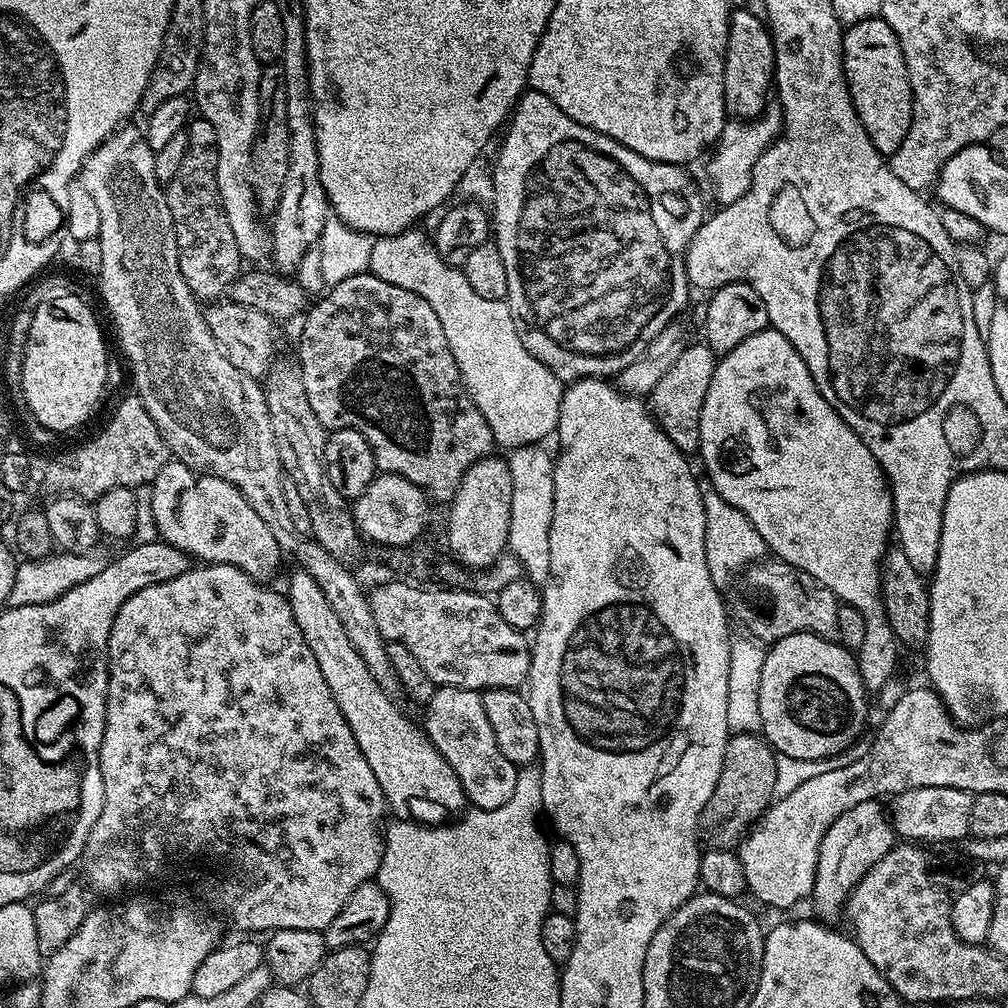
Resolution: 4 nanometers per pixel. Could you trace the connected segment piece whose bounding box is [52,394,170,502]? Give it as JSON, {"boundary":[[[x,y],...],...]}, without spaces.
{"boundary":[[[129,394],[116,408],[108,425],[93,440],[64,452],[52,464],[52,480],[57,489],[67,490],[81,500],[95,501],[106,490],[131,488],[152,484],[164,464],[170,460],[170,449],[154,418],[135,394]]]}

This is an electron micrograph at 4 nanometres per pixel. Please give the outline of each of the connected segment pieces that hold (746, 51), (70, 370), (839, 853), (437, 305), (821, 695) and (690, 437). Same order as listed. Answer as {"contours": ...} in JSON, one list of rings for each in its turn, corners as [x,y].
{"contours":[[[[740,8],[728,17],[728,41],[724,55],[724,107],[729,117],[742,121],[755,120],[765,111],[769,103],[768,92],[770,96],[774,88],[776,51],[772,45],[772,34],[767,23],[757,16]]],[[[79,296],[51,299],[37,307],[30,326],[29,340],[23,346],[21,388],[28,403],[27,411],[49,433],[68,432],[84,424],[92,416],[104,383],[108,380],[108,352],[104,349],[104,336],[92,308]]],[[[880,800],[858,802],[858,806],[850,806],[846,814],[842,814],[826,830],[822,842],[818,846],[818,866],[812,887],[811,903],[816,903],[815,915],[824,922],[836,922],[841,919],[842,906],[847,905],[852,888],[878,863],[891,848],[895,848],[898,837],[889,813]]],[[[413,226],[408,231],[393,236],[375,237],[368,271],[373,276],[382,278],[382,282],[394,282],[394,286],[402,286],[402,290],[410,290],[410,294],[418,294],[418,298],[426,298],[426,302],[430,302],[434,314],[438,314],[438,322],[442,322],[442,330],[446,334],[446,342],[450,342],[454,362],[458,362],[464,388],[478,410],[482,410],[482,418],[486,418],[492,439],[499,447],[501,444],[504,450],[511,450],[544,442],[548,435],[551,437],[555,433],[565,385],[549,368],[542,366],[542,362],[538,362],[538,358],[534,358],[534,354],[530,354],[526,346],[522,346],[522,338],[518,338],[507,299],[482,298],[482,294],[477,294],[470,282],[466,282],[463,271],[450,266],[438,254],[429,233],[427,236],[420,230]]],[[[795,632],[775,641],[764,653],[758,706],[762,714],[762,736],[781,757],[790,760],[827,760],[844,752],[864,732],[870,693],[860,677],[857,657],[836,640],[825,640],[813,632]]],[[[689,343],[678,354],[674,366],[666,370],[665,376],[658,381],[658,386],[648,393],[646,403],[652,417],[658,422],[660,429],[685,454],[692,454],[700,447],[700,419],[702,418],[702,402],[706,402],[706,390],[710,390],[710,378],[714,378],[714,370],[718,356],[707,344]]]]}

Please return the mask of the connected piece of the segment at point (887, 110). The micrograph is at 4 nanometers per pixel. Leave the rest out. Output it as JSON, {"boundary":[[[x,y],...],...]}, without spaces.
{"boundary":[[[880,16],[853,24],[844,32],[844,77],[870,142],[885,154],[896,152],[912,121],[912,91],[902,46],[894,30]]]}

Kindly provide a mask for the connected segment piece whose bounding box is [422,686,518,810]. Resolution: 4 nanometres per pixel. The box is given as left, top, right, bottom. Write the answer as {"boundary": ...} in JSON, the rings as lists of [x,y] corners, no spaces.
{"boundary":[[[440,686],[430,702],[423,705],[422,712],[424,733],[428,735],[438,754],[442,754],[446,762],[450,762],[450,770],[458,774],[465,801],[472,808],[482,810],[498,810],[498,806],[510,802],[510,797],[514,795],[518,765],[510,762],[510,758],[506,758],[506,754],[498,750],[494,730],[490,730],[486,709],[482,707],[481,693],[474,688]]]}

